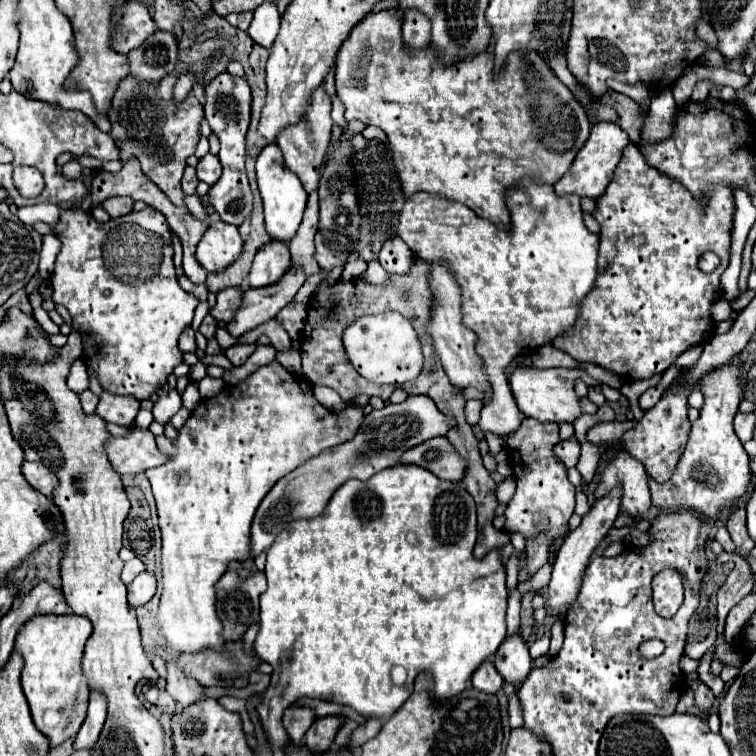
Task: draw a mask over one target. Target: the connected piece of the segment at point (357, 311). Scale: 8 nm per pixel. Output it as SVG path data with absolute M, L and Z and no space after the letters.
M415 260L407 274L391 274L387 282L373 286L365 282L361 276L355 280L337 280L335 284L321 284L315 290L313 302L309 306L309 316L301 334L301 358L303 358L303 376L315 386L329 386L333 388L345 402L357 398L359 394L389 398L395 390L393 384L373 384L367 382L349 362L343 350L341 334L343 330L359 316L373 314L373 312L387 312L395 310L403 314L413 328L417 330L421 340L427 340L427 322L431 318L433 306L433 292L429 288L429 274L431 266L423 260Z

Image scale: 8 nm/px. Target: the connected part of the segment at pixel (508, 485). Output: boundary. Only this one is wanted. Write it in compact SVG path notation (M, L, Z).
M507 478L505 482L501 482L497 486L497 500L501 504L507 504L513 498L513 492L515 492L515 480L513 478Z

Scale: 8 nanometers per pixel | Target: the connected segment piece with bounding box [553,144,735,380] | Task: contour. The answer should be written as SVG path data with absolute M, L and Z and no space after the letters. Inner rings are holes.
M629 144L615 170L613 182L595 202L597 208L593 218L601 226L597 280L581 302L575 326L555 338L553 346L571 354L577 362L593 362L623 376L625 380L647 380L665 372L687 348L707 342L715 330L711 306L721 298L719 278L729 266L731 228L735 216L733 192L727 186L712 186L709 204L703 206L681 182L675 182L647 166L639 148ZM703 252L715 252L721 258L719 268L711 274L697 268L697 260Z

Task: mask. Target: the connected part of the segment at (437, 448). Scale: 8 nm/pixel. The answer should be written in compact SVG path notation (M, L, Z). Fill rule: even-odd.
M431 438L411 450L407 450L401 460L403 464L417 464L431 470L437 478L449 482L461 482L465 478L467 462L459 456L447 438Z

